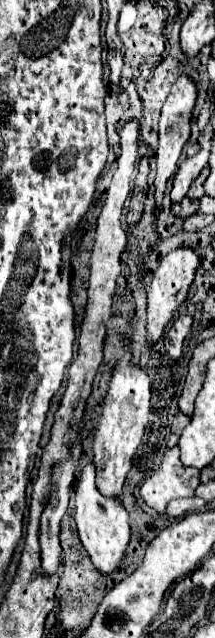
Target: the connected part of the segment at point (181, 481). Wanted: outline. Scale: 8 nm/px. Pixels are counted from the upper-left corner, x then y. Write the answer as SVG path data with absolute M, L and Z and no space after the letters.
M167 448L161 468L153 472L141 486L141 498L147 506L165 512L167 502L173 498L189 498L199 486L199 470L187 468L179 460L179 448Z

